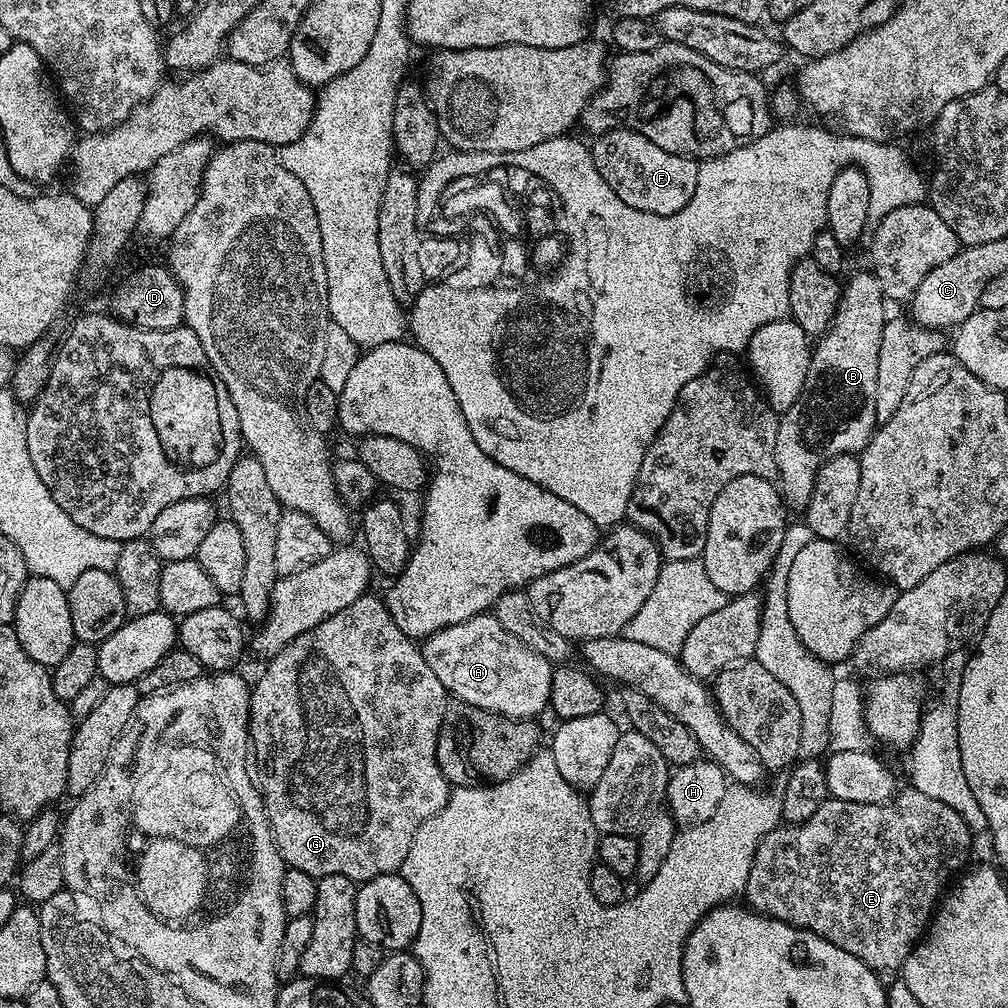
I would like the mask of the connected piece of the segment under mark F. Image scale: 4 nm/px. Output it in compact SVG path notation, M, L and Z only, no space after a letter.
M611 128L593 140L596 141L591 141L590 147L594 166L598 166L598 174L606 178L606 186L610 186L626 206L646 210L646 214L669 216L682 210L682 206L694 198L700 166L693 157L670 154L670 150L654 146L650 138L632 128Z

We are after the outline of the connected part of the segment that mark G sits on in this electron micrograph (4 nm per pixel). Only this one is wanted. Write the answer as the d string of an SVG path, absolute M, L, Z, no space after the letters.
M365 594L358 602L350 602L346 610L338 610L326 622L318 622L314 630L298 634L290 646L283 648L276 656L267 661L268 669L260 676L260 681L251 689L252 701L248 715L248 735L254 760L260 763L258 787L264 797L264 809L268 815L268 825L272 828L272 837L280 851L280 857L288 868L306 870L306 874L317 878L326 874L342 874L346 878L363 882L379 876L399 873L402 862L414 842L414 834L426 818L438 814L448 801L450 785L448 779L436 761L438 730L446 707L446 693L442 682L438 682L434 670L426 666L426 658L418 647L417 641L410 639L390 618L390 610L383 599L373 594Z

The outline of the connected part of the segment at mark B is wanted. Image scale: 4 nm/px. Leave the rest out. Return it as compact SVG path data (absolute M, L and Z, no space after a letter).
M856 272L849 278L848 284L846 280L832 325L813 347L810 370L806 374L802 394L798 394L796 401L783 409L778 426L778 442L774 442L774 462L778 462L780 496L784 499L785 508L793 513L803 513L808 507L810 494L814 494L816 475L822 465L835 456L863 452L868 439L878 427L874 398L878 391L878 346L882 346L882 330L886 323L884 304L886 297L875 272Z

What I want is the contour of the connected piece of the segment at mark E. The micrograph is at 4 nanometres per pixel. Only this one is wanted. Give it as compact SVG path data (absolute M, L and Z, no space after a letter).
M915 790L907 791L901 791L887 804L863 804L829 798L822 802L822 806L818 806L818 810L814 810L811 818L806 818L806 822L784 824L770 834L766 834L756 848L748 881L742 893L743 899L748 899L747 907L762 916L772 916L776 920L793 924L795 928L808 928L814 934L834 942L834 946L846 950L846 954L854 954L854 958L858 958L866 967L877 973L885 974L884 972L892 972L895 968L896 971L903 969L906 958L925 935L938 907L938 901L945 891L944 883L948 879L951 881L965 867L963 864L967 862L968 855L972 852L972 839L974 839L972 829L966 826L966 822L962 822L962 814L958 814L958 810L950 810L950 806L946 806L946 802L938 802L938 798L930 798L927 794Z

